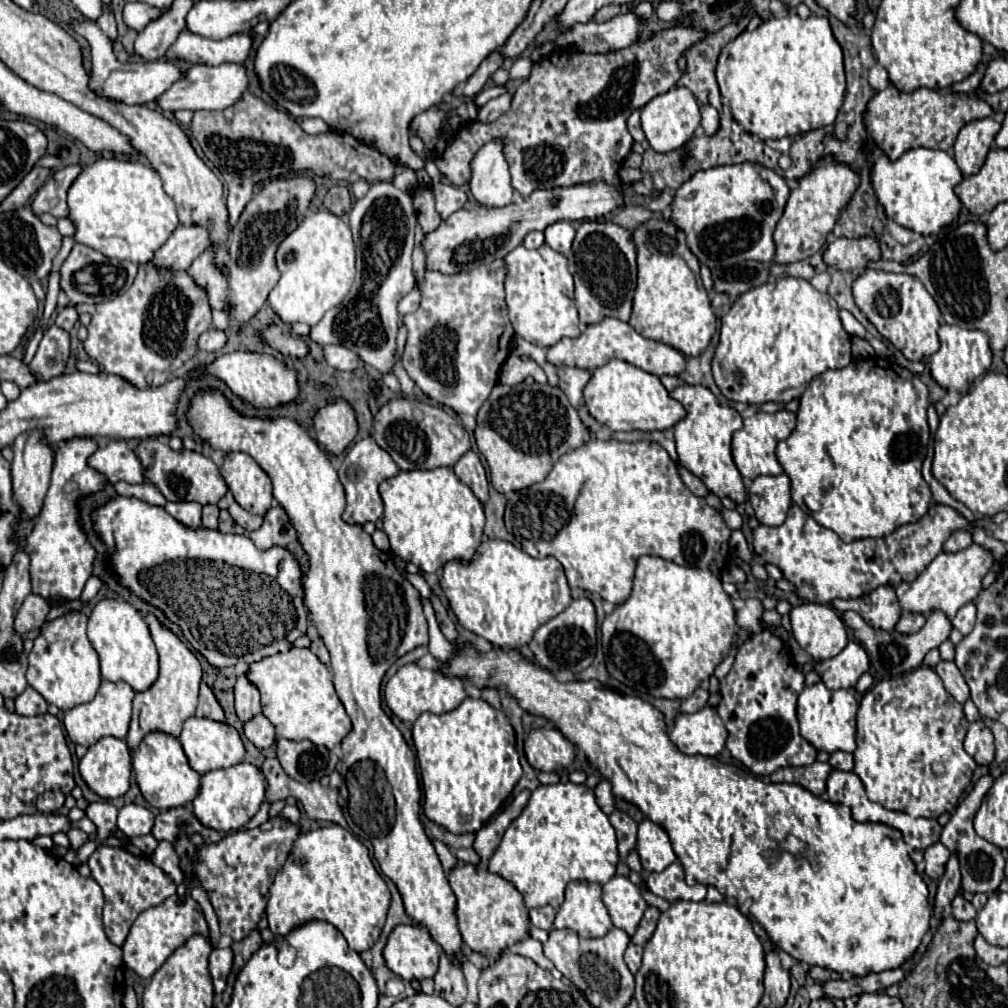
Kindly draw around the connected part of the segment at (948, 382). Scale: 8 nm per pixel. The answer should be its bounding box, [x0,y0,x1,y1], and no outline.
[930,324,992,394]

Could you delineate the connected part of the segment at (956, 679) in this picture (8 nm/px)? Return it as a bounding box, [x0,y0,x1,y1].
[934,660,970,704]

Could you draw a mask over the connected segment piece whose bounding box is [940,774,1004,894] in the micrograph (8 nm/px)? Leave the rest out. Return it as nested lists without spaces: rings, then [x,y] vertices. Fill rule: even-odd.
[[[990,774],[982,776],[976,784],[974,784],[974,790],[966,796],[964,802],[960,802],[960,806],[956,808],[956,812],[952,814],[950,822],[943,826],[940,835],[940,842],[952,850],[952,852],[958,852],[960,856],[960,870],[962,870],[962,888],[968,890],[968,892],[994,892],[1000,882],[1004,880],[1004,856],[1002,856],[1002,850],[998,846],[994,846],[992,842],[980,838],[976,832],[974,832],[974,826],[972,826],[972,820],[974,820],[974,814],[982,802],[982,796],[986,794],[986,790],[992,786],[994,778]]]

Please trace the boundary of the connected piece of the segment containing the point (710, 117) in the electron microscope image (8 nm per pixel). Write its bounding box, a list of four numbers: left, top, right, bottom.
[702,106,720,136]

